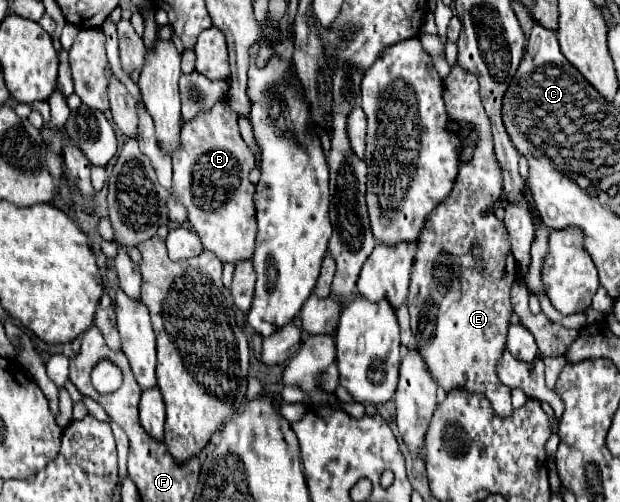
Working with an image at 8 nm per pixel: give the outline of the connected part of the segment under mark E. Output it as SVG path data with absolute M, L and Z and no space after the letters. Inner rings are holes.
M456 62L444 78L442 98L448 118L464 122L478 132L478 144L472 158L460 166L450 196L434 208L422 226L408 294L410 324L416 336L416 348L424 356L434 380L446 392L452 388L482 392L494 412L508 418L514 408L510 404L510 390L498 378L498 362L504 354L510 316L514 314L510 290L518 278L518 266L512 254L510 234L496 216L496 206L504 190L502 168L494 152L492 126L480 100L476 74ZM474 242L482 248L486 276L478 274L470 256Z

